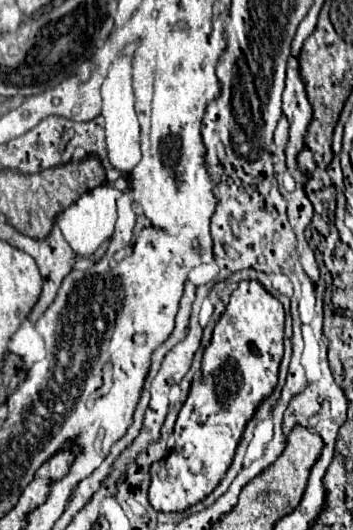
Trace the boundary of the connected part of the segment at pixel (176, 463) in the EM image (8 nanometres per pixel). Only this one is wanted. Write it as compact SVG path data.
M241 281L233 291L231 301L227 303L223 315L215 323L213 337L205 347L201 361L201 379L191 383L187 401L183 403L177 421L175 421L175 447L173 453L155 461L151 465L151 483L149 483L149 503L157 511L185 511L187 507L199 503L207 497L223 479L225 471L231 465L237 443L241 441L247 421L253 417L257 405L271 395L277 385L279 361L283 357L283 323L285 311L283 305L265 291L259 281Z

